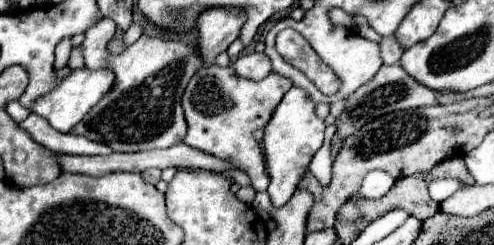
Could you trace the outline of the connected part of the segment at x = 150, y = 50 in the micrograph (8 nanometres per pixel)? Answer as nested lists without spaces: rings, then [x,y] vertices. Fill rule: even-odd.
[[[102,18],[84,34],[82,56],[86,68],[108,66],[116,74],[112,90],[72,128],[74,134],[108,144],[114,152],[140,152],[150,148],[168,148],[180,144],[186,134],[186,120],[180,98],[188,80],[202,68],[196,44],[186,40],[164,40],[160,36],[142,36],[128,46],[124,54],[110,56],[106,52],[105,33],[116,29],[109,18]],[[102,38],[102,44],[98,42]]]

